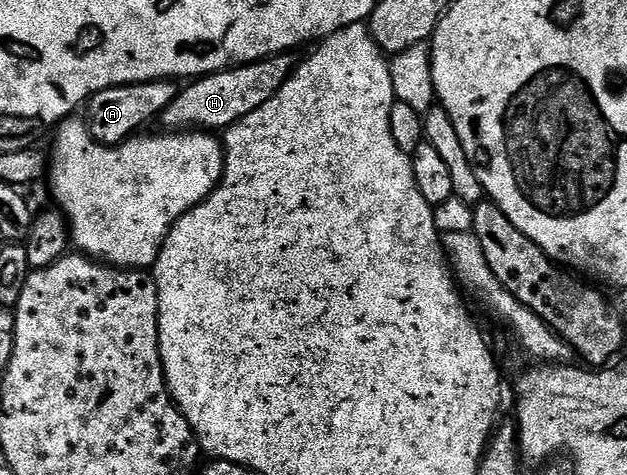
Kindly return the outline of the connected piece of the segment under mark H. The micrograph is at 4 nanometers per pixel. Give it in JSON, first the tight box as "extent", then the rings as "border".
{"extent":[158,53,294,131],"border":[[[287,53],[277,57],[267,57],[264,61],[255,61],[249,65],[238,65],[235,69],[223,69],[217,73],[208,73],[197,77],[181,88],[180,94],[161,113],[158,121],[168,131],[223,131],[229,129],[238,119],[258,111],[266,99],[270,99],[286,83],[293,71],[294,61]]]}

